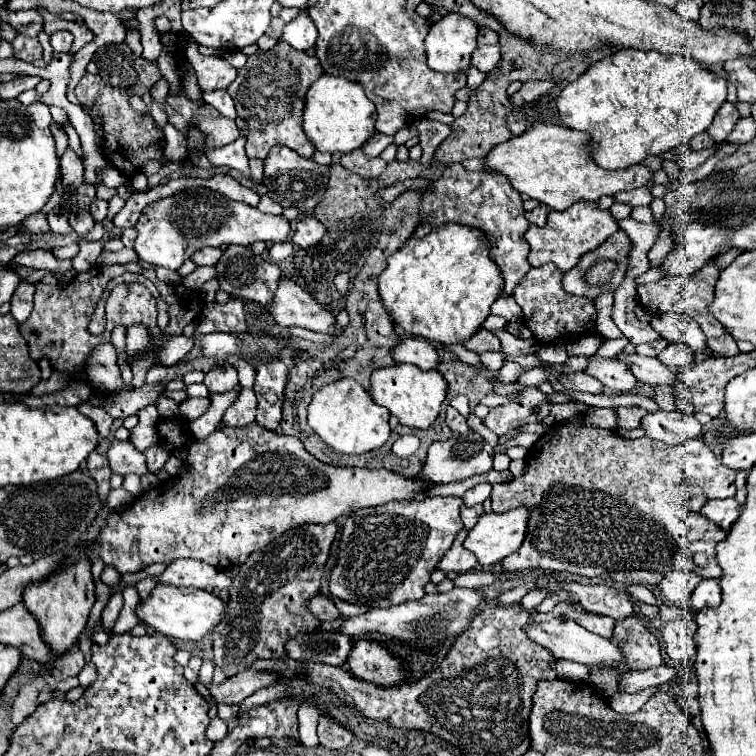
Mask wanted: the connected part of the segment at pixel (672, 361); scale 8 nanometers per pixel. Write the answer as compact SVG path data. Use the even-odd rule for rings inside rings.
M677 342L677 344L669 344L657 358L663 360L665 366L669 368L687 368L687 366L693 366L695 352L687 350L687 346Z

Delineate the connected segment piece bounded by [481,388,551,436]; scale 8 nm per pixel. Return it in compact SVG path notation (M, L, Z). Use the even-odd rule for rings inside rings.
M527 388L521 392L521 398L489 410L487 418L483 418L481 422L501 436L515 430L517 426L541 422L549 414L549 410L551 404L547 402L547 396L537 388Z

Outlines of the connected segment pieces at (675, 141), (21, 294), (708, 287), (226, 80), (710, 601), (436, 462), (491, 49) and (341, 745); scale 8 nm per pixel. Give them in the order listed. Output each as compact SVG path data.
M627 48L595 62L583 76L567 84L555 102L563 126L587 132L591 142L597 144L591 148L593 162L605 170L619 170L639 164L647 156L659 156L671 148L683 146L693 136L705 132L725 98L727 78L705 70L699 62L687 60L683 56L665 56L655 50L647 52Z
M21 282L11 298L11 314L19 324L25 322L33 310L33 294L35 294L35 284Z
M715 260L707 262L707 266L703 266L703 270L691 274L691 276L667 276L661 278L659 282L651 282L651 284L641 284L637 286L637 294L641 304L653 312L653 314L663 314L663 312L679 312L685 314L693 320L697 320L705 332L705 336L723 336L727 334L727 330L723 330L723 324L719 320L715 320L709 312L709 304L713 302L713 286L719 278L719 268L715 264Z
M191 37L187 38L185 56L189 58L191 66L195 68L199 86L203 90L227 88L237 76L237 70L225 58L199 54L198 44Z
M701 580L701 584L693 592L689 610L697 612L701 608L715 608L715 606L719 606L719 602L721 602L719 580Z
M469 434L469 436L453 436L443 442L433 442L427 452L427 460L417 474L417 480L425 484L449 484L449 482L461 482L467 478L473 478L477 474L485 474L493 468L493 448L479 436L479 434Z
M481 46L475 50L471 64L481 72L491 72L499 62L499 46Z
M321 716L319 718L319 728L317 728L317 734L319 734L319 742L321 742L321 748L329 750L329 752L341 752L345 750L351 740L353 740L353 732L339 726L337 722L333 722L331 718L327 716Z

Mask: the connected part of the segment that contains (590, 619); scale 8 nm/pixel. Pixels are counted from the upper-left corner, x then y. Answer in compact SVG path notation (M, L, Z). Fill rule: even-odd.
M559 604L557 614L565 614L567 618L575 620L579 626L587 628L593 634L599 634L603 638L611 638L611 630L613 630L613 618L607 616L597 616L597 614L589 614L589 612L577 612L575 608L571 608L569 604Z

